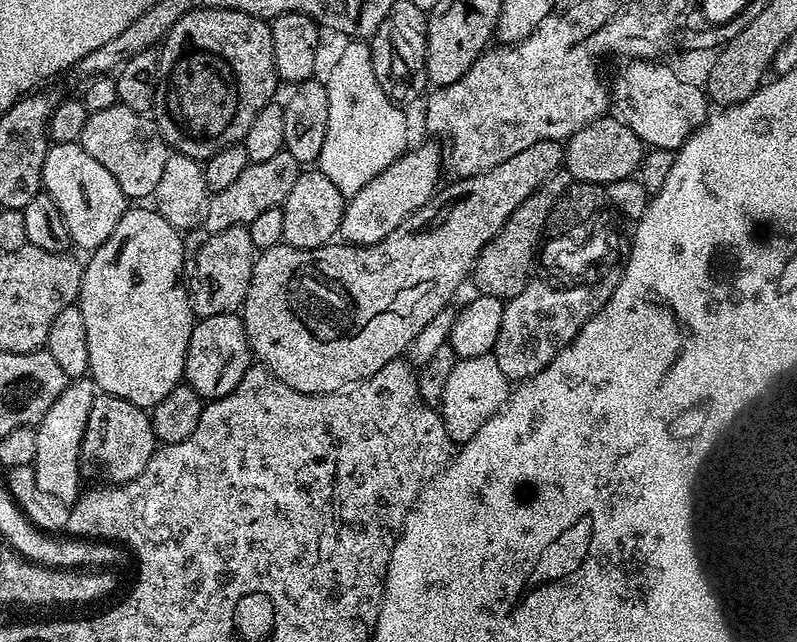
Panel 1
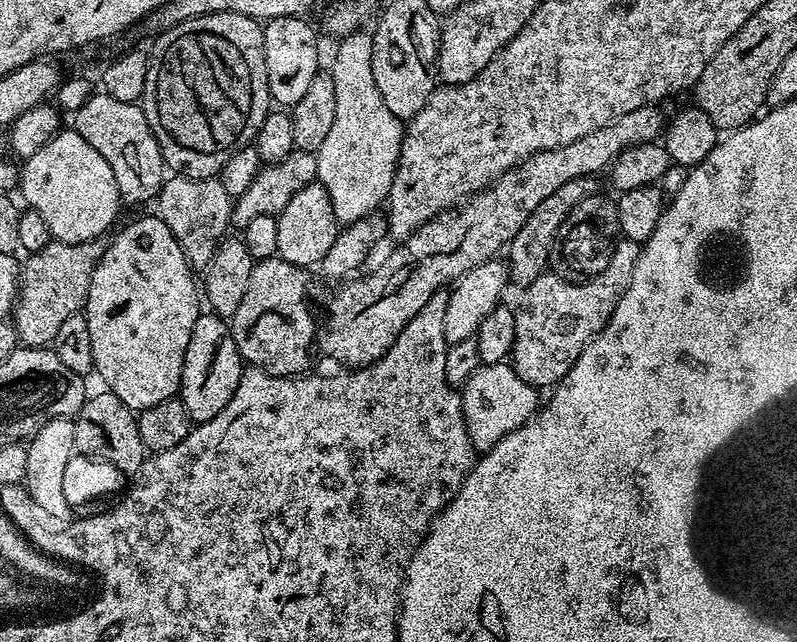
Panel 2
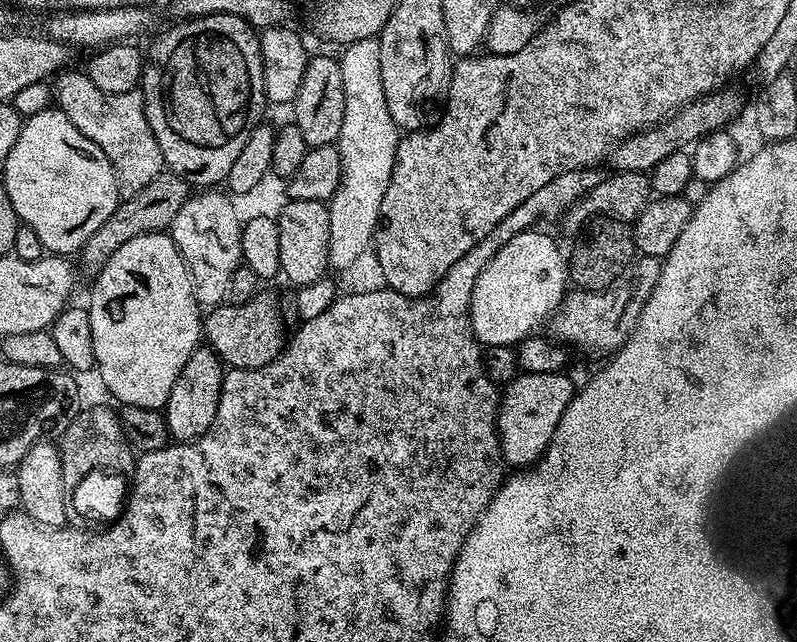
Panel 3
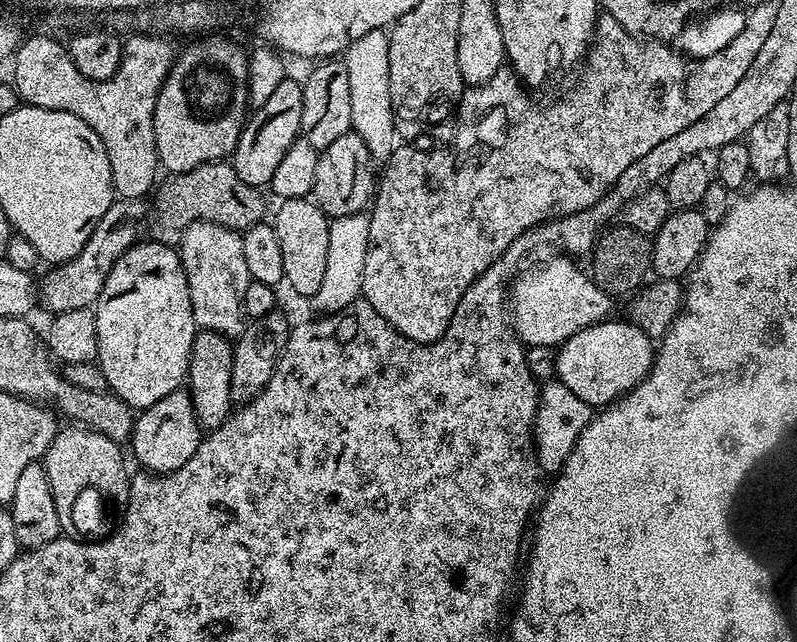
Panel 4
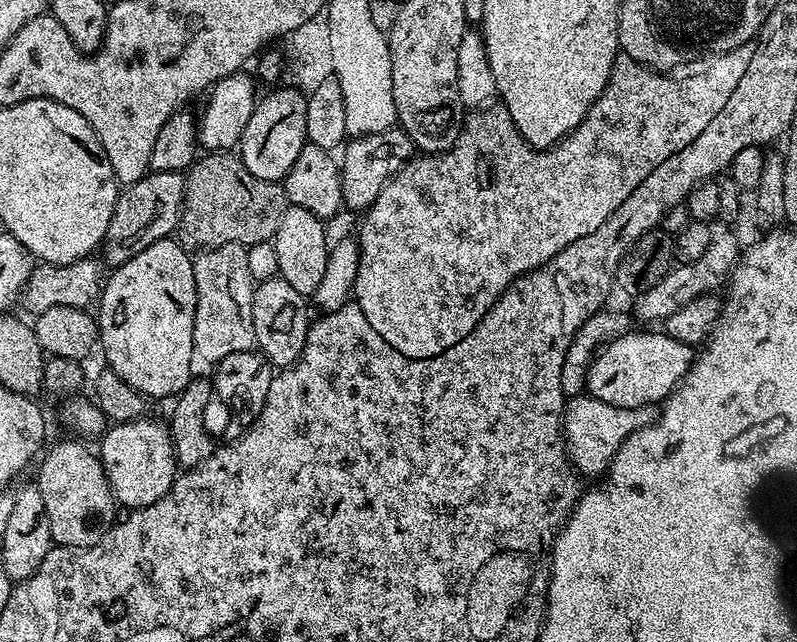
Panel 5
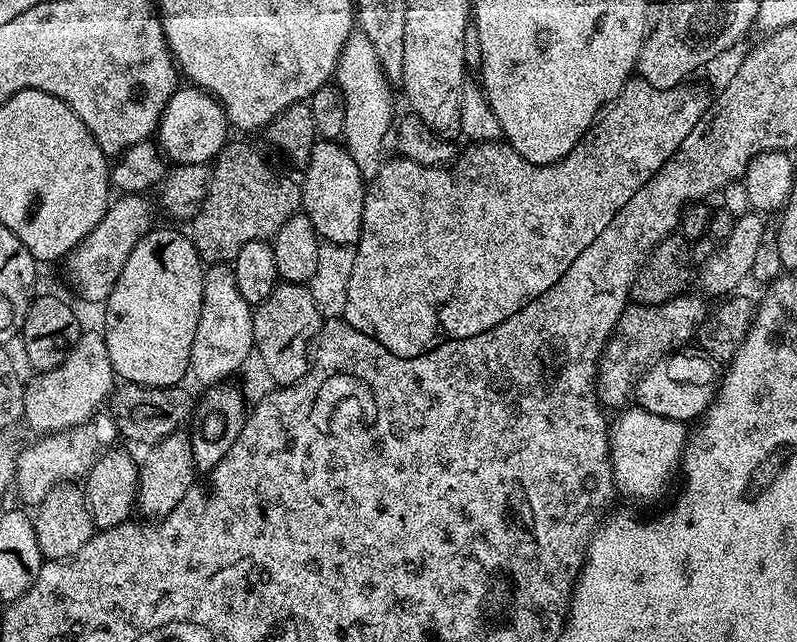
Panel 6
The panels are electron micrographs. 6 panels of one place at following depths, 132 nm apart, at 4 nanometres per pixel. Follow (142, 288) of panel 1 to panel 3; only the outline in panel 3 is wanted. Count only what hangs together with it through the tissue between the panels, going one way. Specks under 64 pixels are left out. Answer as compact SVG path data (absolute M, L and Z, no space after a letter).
M167 231L142 234L138 238L130 238L130 242L126 242L122 246L118 246L118 250L114 250L114 254L106 262L104 269L95 273L94 280L96 280L96 285L92 288L92 301L87 301L86 307L90 314L90 330L94 330L95 371L100 372L101 382L108 387L110 395L120 399L121 405L163 409L165 402L170 398L170 390L174 390L174 382L178 382L178 374L182 374L182 366L186 366L186 358L190 358L190 354L202 340L202 306L196 300L196 295L192 293L192 279L186 270L186 262L182 258L182 254L178 254L176 243L173 242Z

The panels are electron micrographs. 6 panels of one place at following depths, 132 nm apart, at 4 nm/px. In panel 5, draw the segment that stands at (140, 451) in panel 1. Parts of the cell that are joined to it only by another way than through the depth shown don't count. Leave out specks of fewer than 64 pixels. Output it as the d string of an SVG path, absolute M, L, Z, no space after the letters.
M76 438L68 439L72 440L64 440L43 453L44 461L42 456L34 483L42 494L42 506L46 506L53 545L62 548L91 548L94 543L92 520L111 521L111 516L118 512L118 505L112 499L99 455L84 445L87 443Z

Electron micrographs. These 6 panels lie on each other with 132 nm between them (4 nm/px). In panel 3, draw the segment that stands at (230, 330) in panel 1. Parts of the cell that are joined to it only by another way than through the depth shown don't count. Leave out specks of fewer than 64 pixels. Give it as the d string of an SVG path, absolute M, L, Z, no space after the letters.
M197 346L190 354L190 358L186 358L186 366L182 366L182 374L178 374L178 382L174 382L174 390L170 390L170 398L162 409L168 435L173 441L196 440L202 434L206 434L206 430L210 430L214 422L214 414L218 414L218 398L222 394L225 371L225 365L220 357L207 346Z

